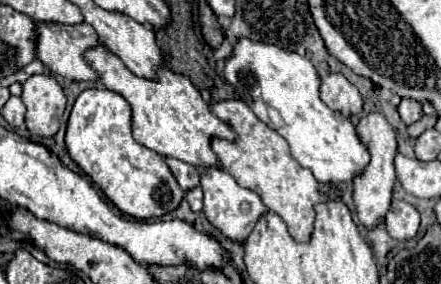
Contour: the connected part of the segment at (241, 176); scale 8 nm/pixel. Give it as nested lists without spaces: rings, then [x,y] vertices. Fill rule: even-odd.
[[[234,98],[234,100],[216,102],[212,104],[212,112],[236,132],[234,142],[222,138],[212,140],[212,150],[218,156],[222,170],[234,176],[240,186],[256,192],[266,204],[266,208],[276,212],[286,222],[288,232],[296,242],[310,240],[312,222],[314,222],[314,204],[326,200],[312,172],[300,166],[290,156],[288,142],[268,124],[258,120],[244,100]]]

